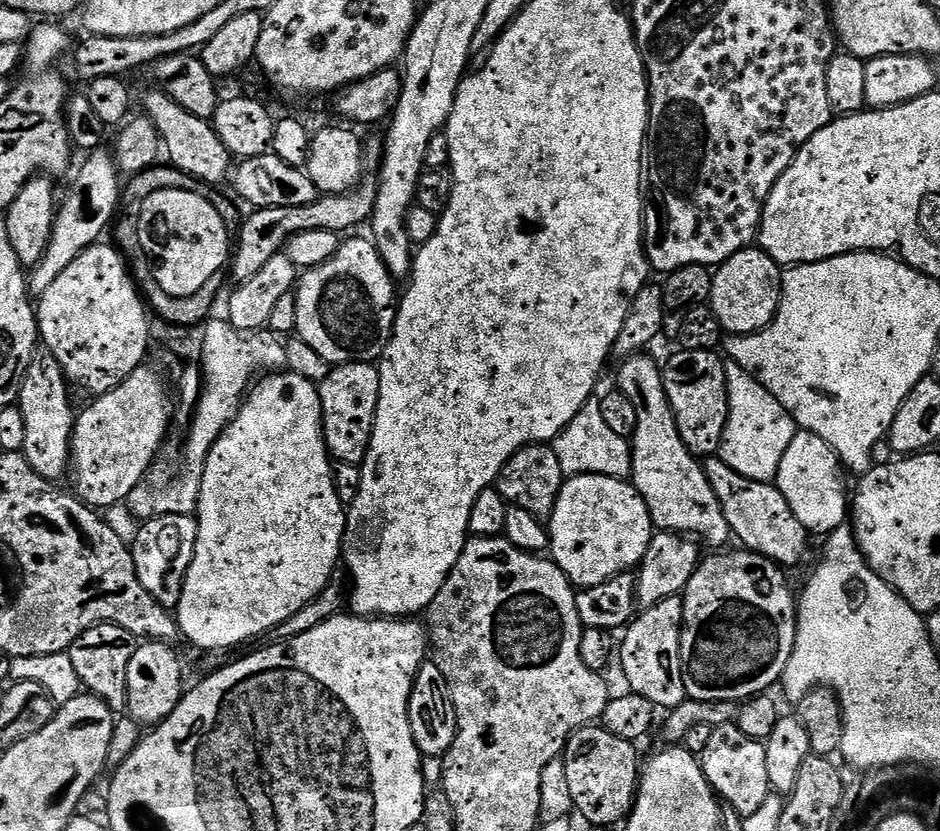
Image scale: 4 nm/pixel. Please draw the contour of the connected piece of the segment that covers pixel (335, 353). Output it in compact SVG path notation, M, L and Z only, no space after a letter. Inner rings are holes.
M371 239L348 240L341 243L334 258L327 260L322 266L307 269L299 277L294 289L298 302L298 322L295 335L314 350L314 354L322 354L330 366L337 364L370 364L379 361L380 355L392 337L392 328L396 324L398 307L398 284L386 270L382 262L382 254L378 254L376 245Z

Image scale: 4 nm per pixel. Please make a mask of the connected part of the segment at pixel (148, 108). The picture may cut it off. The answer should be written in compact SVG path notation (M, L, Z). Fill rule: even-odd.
M159 90L145 94L142 112L154 122L163 151L172 159L172 164L178 171L193 176L196 182L213 186L223 185L227 176L229 179L234 168L234 157L222 142L222 138L218 138L215 127L209 121L194 118L190 110L182 110L182 106L174 102L174 98Z

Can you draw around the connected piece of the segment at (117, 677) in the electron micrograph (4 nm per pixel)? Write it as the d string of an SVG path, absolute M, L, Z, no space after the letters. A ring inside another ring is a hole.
M96 624L87 628L74 643L68 647L70 662L74 662L74 671L78 673L81 685L91 695L102 698L114 714L124 714L128 710L128 683L126 674L130 670L130 658L138 646L138 637L116 624Z

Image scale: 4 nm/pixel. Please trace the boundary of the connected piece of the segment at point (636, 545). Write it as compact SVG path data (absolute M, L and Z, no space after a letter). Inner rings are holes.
M602 474L567 477L558 494L558 502L554 502L552 515L547 517L546 527L550 559L563 570L572 587L577 590L593 588L624 572L632 572L642 562L654 535L648 507L635 486L627 479L619 480Z

